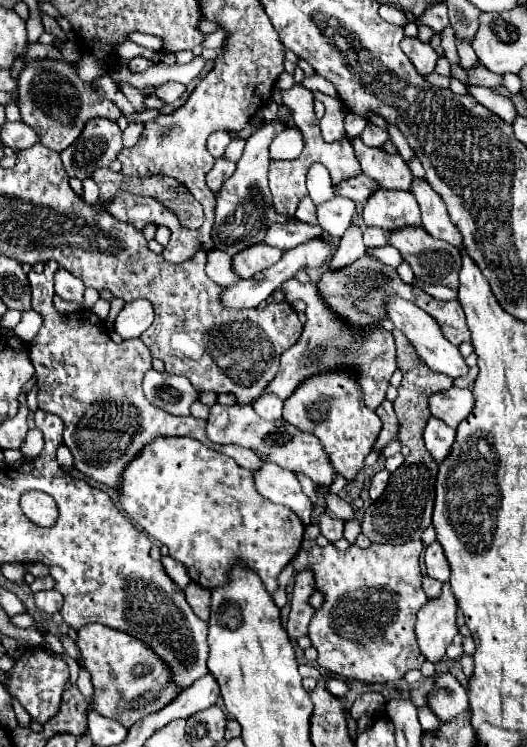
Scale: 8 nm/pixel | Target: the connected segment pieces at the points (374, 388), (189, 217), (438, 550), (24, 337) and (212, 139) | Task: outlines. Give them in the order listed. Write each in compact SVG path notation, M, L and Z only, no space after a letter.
M297 279L285 283L281 289L285 289L286 301L288 303L295 300L303 300L307 303L307 321L303 325L303 333L297 339L295 345L291 345L283 355L281 355L281 365L277 377L267 385L267 393L275 393L277 397L285 399L293 389L301 383L301 379L311 377L313 373L321 373L321 369L339 369L341 365L353 369L355 373L361 375L361 387L365 395L365 403L371 409L377 409L383 399L385 391L389 387L389 379L393 371L397 369L397 347L391 331L385 329L373 329L367 331L365 335L359 335L355 329L351 329L347 323L341 325L325 305L321 305L321 297L317 297L317 287L313 281L309 283L299 283Z
M163 175L163 177L149 177L145 181L131 181L127 183L133 193L151 195L157 197L161 203L165 203L173 213L177 213L181 225L189 229L197 229L203 225L203 209L201 203L195 201L195 197L181 185L179 181Z
M437 541L425 549L425 567L427 567L429 577L433 577L441 583L449 581L449 563L443 553L443 547Z
M29 309L29 311L23 313L19 325L15 327L15 335L17 335L21 341L29 343L29 341L39 333L41 325L43 325L43 317L41 317L41 313L35 313L33 309Z
M215 131L213 135L209 135L207 139L207 149L213 157L223 157L225 153L225 147L229 145L231 141L231 135L227 131Z

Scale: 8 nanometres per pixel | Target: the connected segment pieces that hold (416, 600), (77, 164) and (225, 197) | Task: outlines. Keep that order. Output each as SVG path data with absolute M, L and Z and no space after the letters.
M407 541L403 545L371 545L367 549L361 549L357 545L351 545L347 551L337 551L335 545L319 547L315 545L311 551L301 549L293 557L295 571L303 571L305 567L311 567L315 571L317 591L325 595L325 603L321 609L315 611L311 625L309 625L309 637L313 641L313 647L317 649L317 665L337 673L343 679L359 679L365 683L391 683L397 679L403 679L403 675L411 669L421 669L423 657L417 649L415 641L415 615L417 611L429 601L421 581L423 573L419 567L419 555L423 551L421 541Z
M105 117L91 119L73 145L61 151L61 161L69 177L91 177L93 169L109 167L123 149L121 127Z
M285 105L279 107L279 115L273 121L265 121L249 139L245 145L245 151L241 159L237 161L235 173L225 181L225 185L217 191L217 207L215 207L215 225L213 225L213 243L219 251L227 255L235 255L241 249L247 249L249 245L261 243L265 229L279 221L279 215L273 213L271 193L267 187L267 175L269 175L269 145L271 141L285 129L287 119L293 115L293 111Z

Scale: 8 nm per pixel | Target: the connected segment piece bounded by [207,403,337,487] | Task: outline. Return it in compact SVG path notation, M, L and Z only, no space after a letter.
M215 403L211 407L211 415L207 421L207 437L213 443L221 443L221 445L235 443L245 449L251 449L263 461L271 461L293 473L307 475L317 487L329 487L337 475L321 441L313 433L303 433L301 429L297 429L291 423L285 423L283 419L265 421L263 417L259 417L255 413L251 403L249 405L231 405L231 407Z

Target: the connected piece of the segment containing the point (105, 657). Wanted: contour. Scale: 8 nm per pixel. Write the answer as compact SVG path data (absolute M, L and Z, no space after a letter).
M93 623L77 631L75 643L79 647L79 663L91 675L93 709L99 715L131 727L141 717L157 713L175 699L177 691L173 685L169 685L165 665L161 665L161 661L157 661L157 657L153 657L153 653L149 653L141 641L129 637L127 633Z

